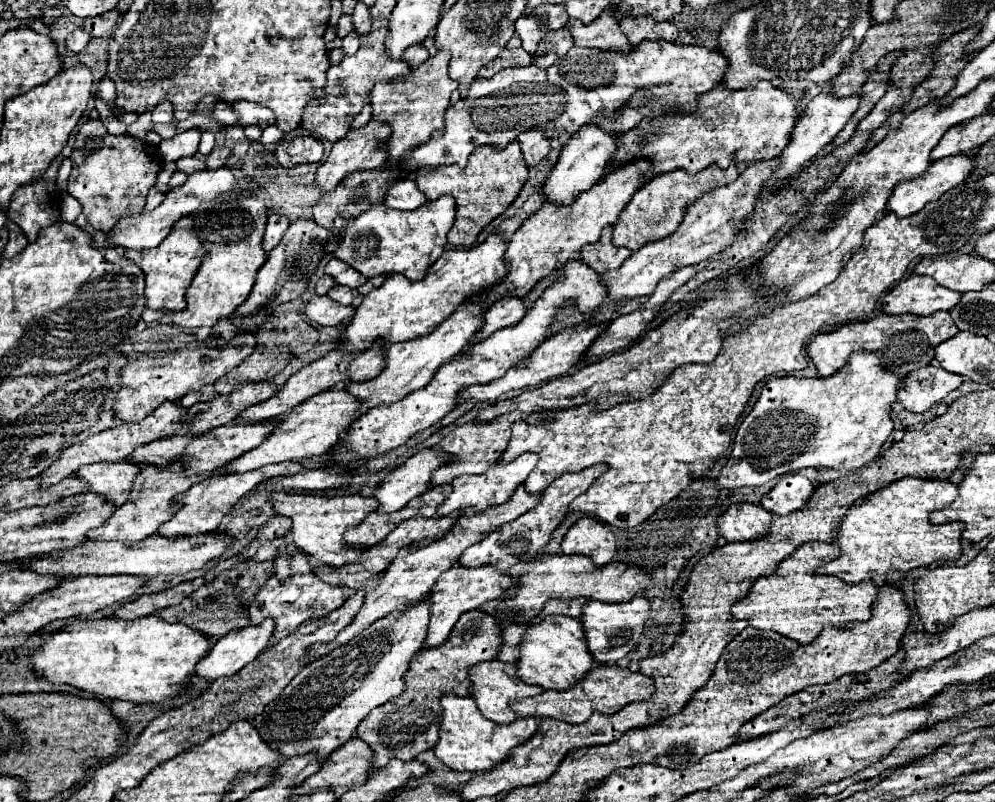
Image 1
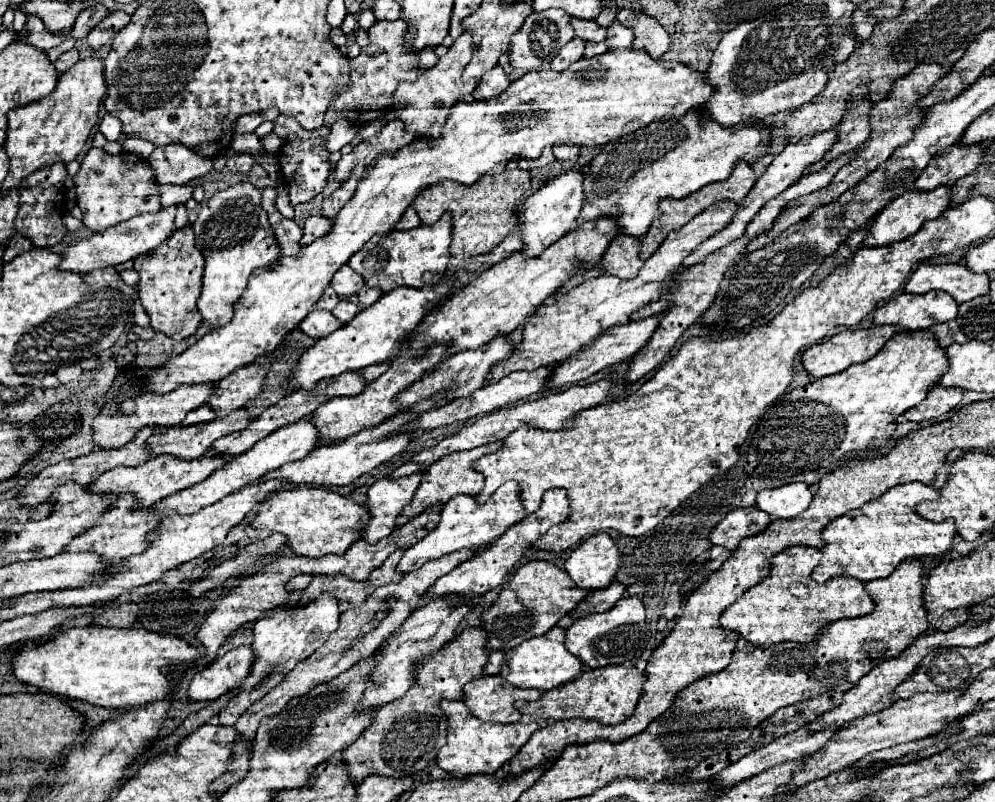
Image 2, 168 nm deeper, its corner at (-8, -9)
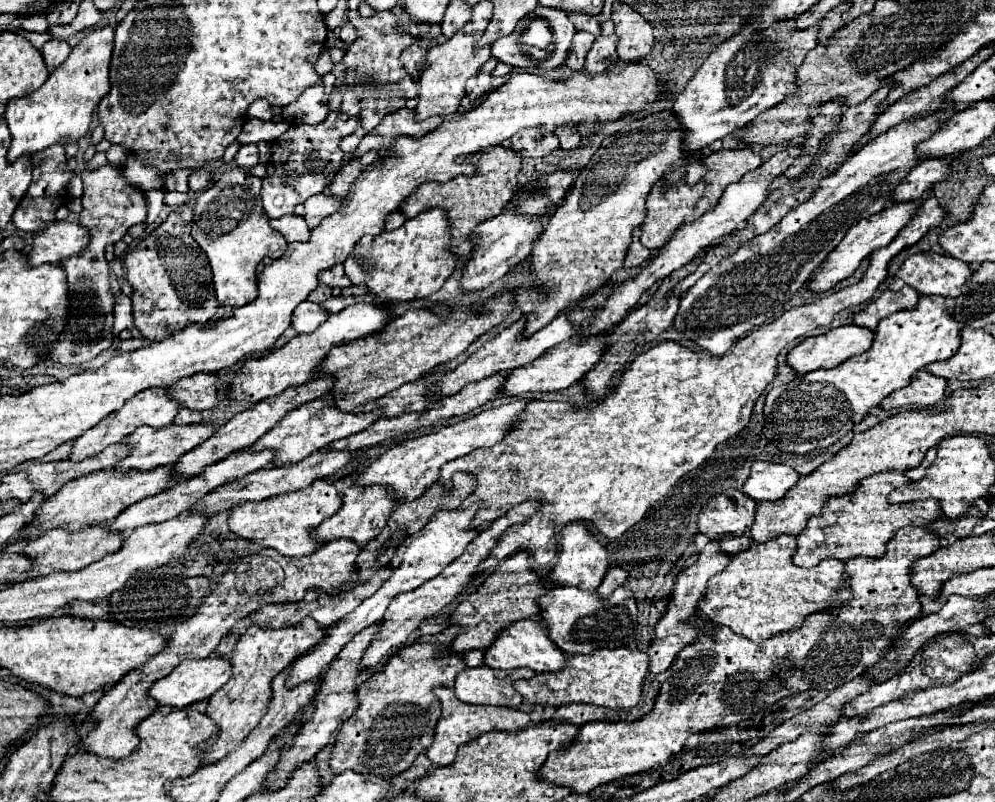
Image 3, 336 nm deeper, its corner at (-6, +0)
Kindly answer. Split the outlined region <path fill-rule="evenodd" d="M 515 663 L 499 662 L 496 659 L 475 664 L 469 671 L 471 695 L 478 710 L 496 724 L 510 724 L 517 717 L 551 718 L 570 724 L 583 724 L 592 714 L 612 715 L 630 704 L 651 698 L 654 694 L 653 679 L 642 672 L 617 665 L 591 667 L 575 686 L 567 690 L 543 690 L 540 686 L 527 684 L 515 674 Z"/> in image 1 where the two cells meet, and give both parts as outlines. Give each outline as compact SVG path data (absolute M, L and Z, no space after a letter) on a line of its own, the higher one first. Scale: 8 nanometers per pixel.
M496 659L479 662L469 671L471 695L476 702L476 706L478 706L478 710L488 720L492 720L496 724L510 724L516 720L517 715L510 708L510 701L539 696L542 692L545 692L540 686L523 682L515 672L515 663L499 662Z
M604 665L591 667L589 673L584 674L575 686L567 690L546 690L539 696L514 699L510 701L509 706L517 717L541 716L543 719L551 718L570 724L583 724L592 714L616 714L630 702L646 700L653 694L653 679L644 673L632 672L630 668L622 668L617 665Z

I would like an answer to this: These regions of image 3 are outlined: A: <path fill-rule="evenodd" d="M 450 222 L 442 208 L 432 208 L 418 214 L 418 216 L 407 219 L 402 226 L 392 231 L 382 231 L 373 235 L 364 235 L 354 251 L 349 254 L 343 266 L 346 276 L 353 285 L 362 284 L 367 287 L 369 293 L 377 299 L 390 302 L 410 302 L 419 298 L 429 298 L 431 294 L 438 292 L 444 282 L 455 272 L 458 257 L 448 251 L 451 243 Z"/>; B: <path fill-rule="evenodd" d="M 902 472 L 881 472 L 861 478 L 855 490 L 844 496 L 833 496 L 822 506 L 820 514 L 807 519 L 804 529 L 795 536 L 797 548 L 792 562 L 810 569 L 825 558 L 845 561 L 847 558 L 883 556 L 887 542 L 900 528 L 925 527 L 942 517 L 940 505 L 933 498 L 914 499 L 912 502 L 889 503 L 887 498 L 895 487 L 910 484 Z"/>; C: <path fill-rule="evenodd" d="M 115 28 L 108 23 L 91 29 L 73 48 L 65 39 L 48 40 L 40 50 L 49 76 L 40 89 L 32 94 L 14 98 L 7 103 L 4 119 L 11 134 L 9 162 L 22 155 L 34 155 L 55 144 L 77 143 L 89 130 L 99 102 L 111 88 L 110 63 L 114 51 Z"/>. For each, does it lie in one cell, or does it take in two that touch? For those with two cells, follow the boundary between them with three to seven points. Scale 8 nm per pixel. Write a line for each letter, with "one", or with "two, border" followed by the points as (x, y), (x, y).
A: one
B: one
C: two, border (72, 48), (61, 63), (49, 71)

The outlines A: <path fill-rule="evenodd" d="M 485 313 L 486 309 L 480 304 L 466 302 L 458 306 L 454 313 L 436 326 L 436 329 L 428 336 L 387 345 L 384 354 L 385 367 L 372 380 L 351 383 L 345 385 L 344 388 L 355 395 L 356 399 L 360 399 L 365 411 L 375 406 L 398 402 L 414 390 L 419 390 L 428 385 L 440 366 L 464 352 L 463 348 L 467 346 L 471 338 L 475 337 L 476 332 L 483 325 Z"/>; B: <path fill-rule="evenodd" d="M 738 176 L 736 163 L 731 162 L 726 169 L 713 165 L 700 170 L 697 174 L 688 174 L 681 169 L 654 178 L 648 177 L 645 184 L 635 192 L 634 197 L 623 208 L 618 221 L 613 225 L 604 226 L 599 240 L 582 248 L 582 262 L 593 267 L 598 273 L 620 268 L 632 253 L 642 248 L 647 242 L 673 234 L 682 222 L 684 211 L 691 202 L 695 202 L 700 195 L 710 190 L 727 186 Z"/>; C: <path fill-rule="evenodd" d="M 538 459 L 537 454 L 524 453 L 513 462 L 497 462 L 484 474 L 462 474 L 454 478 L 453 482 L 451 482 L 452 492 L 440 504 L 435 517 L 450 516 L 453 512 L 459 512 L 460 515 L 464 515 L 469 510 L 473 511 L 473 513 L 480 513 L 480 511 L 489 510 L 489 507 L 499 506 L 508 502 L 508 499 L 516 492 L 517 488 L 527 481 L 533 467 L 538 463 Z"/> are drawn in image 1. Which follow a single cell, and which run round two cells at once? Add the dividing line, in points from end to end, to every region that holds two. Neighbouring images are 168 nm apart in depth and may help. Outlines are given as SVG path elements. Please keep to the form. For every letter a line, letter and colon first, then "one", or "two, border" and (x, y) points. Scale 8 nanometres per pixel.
A: one
B: two, border (613, 225), (611, 241), (618, 246), (627, 247), (633, 252)
C: one

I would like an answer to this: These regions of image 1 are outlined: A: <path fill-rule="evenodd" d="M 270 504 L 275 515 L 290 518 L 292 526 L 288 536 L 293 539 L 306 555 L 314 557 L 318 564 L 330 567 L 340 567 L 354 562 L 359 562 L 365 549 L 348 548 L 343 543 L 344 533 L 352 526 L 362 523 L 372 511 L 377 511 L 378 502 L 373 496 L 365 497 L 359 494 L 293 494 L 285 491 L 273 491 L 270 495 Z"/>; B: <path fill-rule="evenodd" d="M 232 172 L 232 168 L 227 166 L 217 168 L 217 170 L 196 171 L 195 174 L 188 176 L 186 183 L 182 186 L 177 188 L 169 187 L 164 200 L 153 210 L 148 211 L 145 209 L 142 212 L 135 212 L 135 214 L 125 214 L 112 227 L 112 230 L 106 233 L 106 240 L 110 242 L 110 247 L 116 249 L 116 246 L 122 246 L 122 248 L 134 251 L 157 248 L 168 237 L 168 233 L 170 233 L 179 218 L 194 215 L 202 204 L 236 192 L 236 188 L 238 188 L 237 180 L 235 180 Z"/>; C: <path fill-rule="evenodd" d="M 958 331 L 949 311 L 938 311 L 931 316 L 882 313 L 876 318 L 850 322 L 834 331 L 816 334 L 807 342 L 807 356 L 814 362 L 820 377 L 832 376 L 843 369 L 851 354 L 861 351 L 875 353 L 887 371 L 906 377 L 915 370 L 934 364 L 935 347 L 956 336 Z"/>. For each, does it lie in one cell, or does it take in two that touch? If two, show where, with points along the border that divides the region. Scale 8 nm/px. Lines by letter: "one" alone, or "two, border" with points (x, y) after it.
A: one
B: one
C: one

